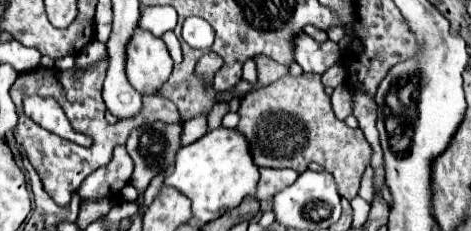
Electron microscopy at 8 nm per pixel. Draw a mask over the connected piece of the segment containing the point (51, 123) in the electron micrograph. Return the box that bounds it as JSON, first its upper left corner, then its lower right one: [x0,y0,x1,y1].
[25,97,93,147]

